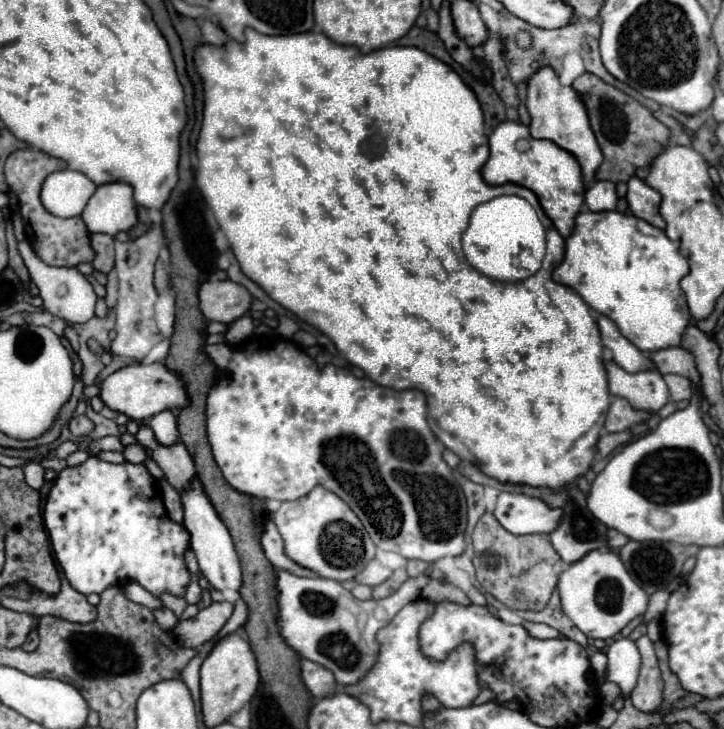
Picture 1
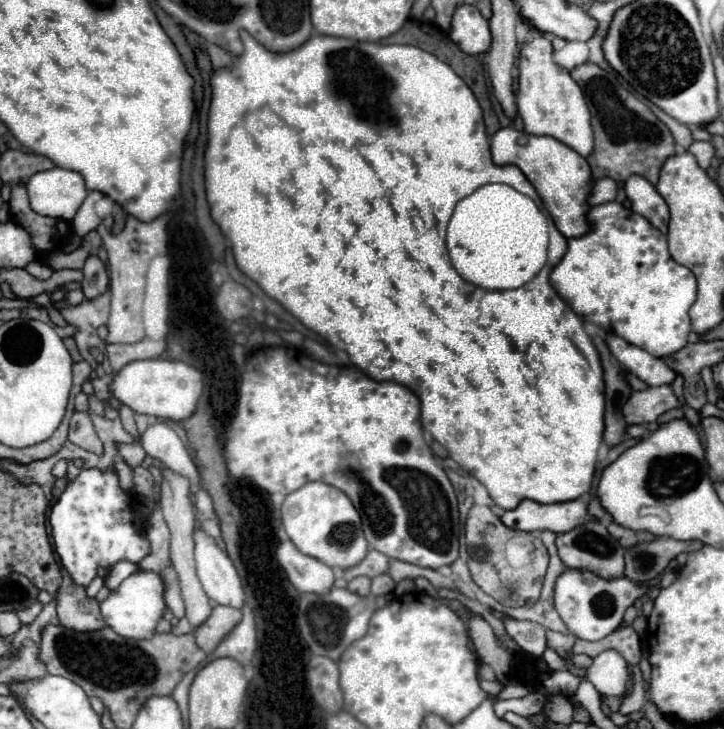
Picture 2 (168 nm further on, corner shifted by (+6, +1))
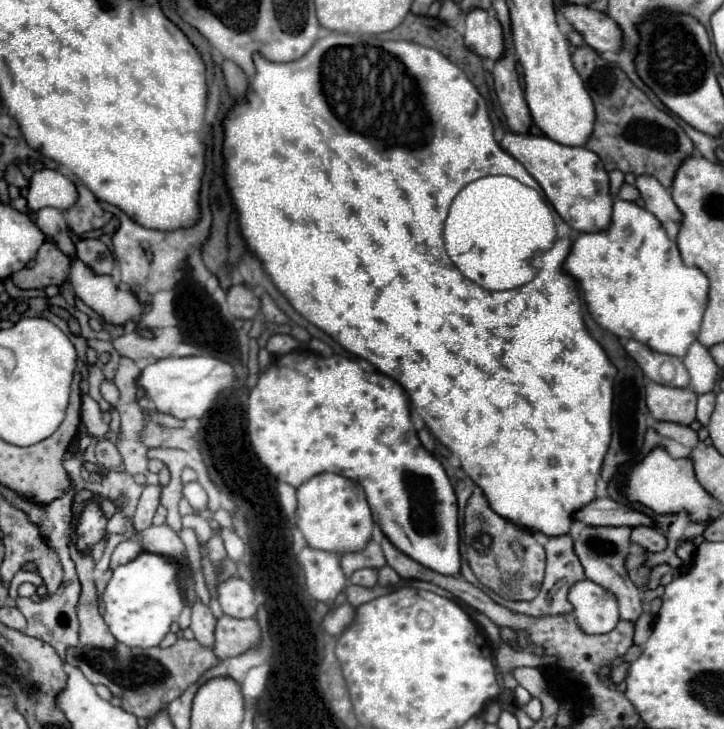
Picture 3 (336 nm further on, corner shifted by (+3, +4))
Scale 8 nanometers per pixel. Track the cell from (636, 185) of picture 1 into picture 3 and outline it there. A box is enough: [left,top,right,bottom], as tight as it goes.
[636,176,682,240]

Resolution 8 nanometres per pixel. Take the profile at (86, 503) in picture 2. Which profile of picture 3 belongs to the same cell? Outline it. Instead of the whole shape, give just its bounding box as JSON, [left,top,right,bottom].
[76,496,108,554]

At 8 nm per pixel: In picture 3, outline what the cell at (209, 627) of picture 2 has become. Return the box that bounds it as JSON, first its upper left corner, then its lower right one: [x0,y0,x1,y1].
[212,614,260,658]

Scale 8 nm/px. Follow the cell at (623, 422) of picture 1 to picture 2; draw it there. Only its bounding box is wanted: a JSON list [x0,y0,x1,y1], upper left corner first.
[623,385,681,425]

